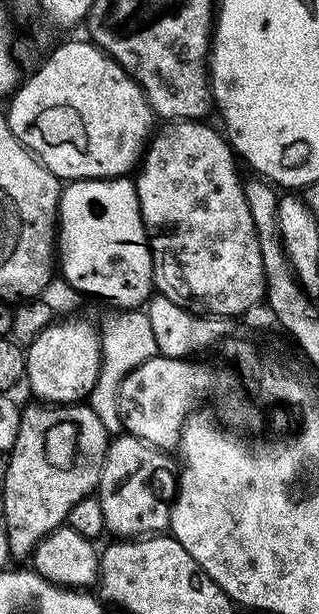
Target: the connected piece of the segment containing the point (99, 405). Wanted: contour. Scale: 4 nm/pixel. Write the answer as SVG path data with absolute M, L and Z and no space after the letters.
M122 310L119 316L110 316L100 324L102 342L102 369L98 375L96 386L88 397L88 406L100 418L107 433L118 434L123 431L120 410L118 409L118 387L120 382L136 366L140 366L148 358L159 355L156 341L152 336L151 323L147 313L142 310Z

